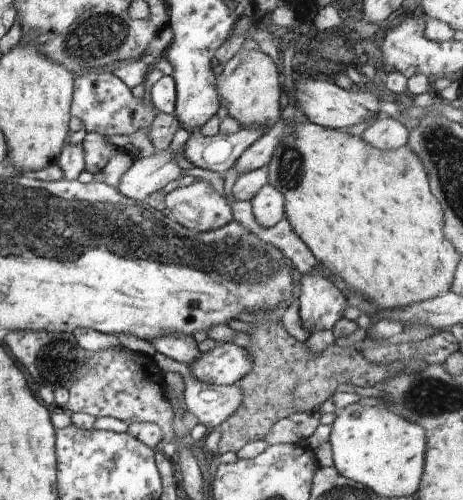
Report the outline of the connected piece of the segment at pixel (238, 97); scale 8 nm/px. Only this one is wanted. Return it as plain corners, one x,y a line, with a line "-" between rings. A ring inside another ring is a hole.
242,48
230,59
216,79
219,103
226,107
230,117
241,127
260,129
263,134
270,131
281,118
284,108
281,66
276,65
262,50

